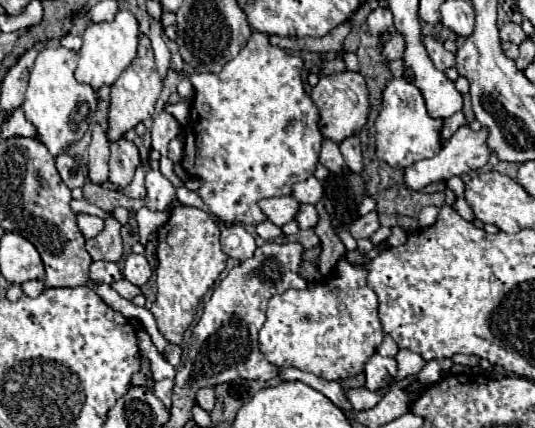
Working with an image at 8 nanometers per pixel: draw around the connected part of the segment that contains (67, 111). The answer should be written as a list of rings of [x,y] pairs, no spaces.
[[[48,47],[42,51],[30,71],[30,81],[26,89],[26,99],[22,103],[22,111],[26,119],[36,127],[36,141],[46,145],[52,157],[66,153],[72,145],[76,145],[84,133],[96,111],[96,95],[90,87],[78,83],[74,79],[74,69],[78,63],[78,55],[64,47]]]

